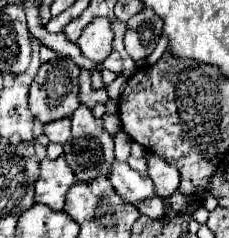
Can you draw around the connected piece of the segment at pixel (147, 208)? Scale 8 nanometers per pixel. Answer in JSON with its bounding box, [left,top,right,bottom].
[137,196,167,220]

